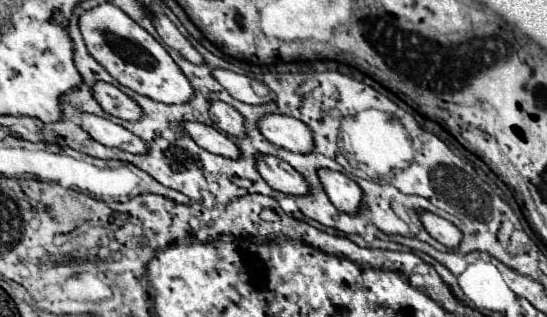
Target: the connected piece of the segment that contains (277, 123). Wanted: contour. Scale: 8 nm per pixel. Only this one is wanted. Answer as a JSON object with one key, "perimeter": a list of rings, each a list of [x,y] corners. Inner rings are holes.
{"perimeter":[[[269,113],[269,115],[259,117],[257,127],[261,135],[277,147],[289,149],[293,153],[307,153],[315,149],[311,131],[299,119],[279,115],[279,113]]]}

